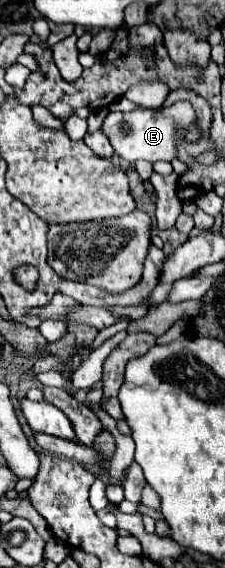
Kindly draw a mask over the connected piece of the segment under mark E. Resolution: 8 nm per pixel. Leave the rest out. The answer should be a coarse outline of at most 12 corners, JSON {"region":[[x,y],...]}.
{"region":[[189,101],[109,113],[117,155],[171,163],[177,137],[201,139]]}

